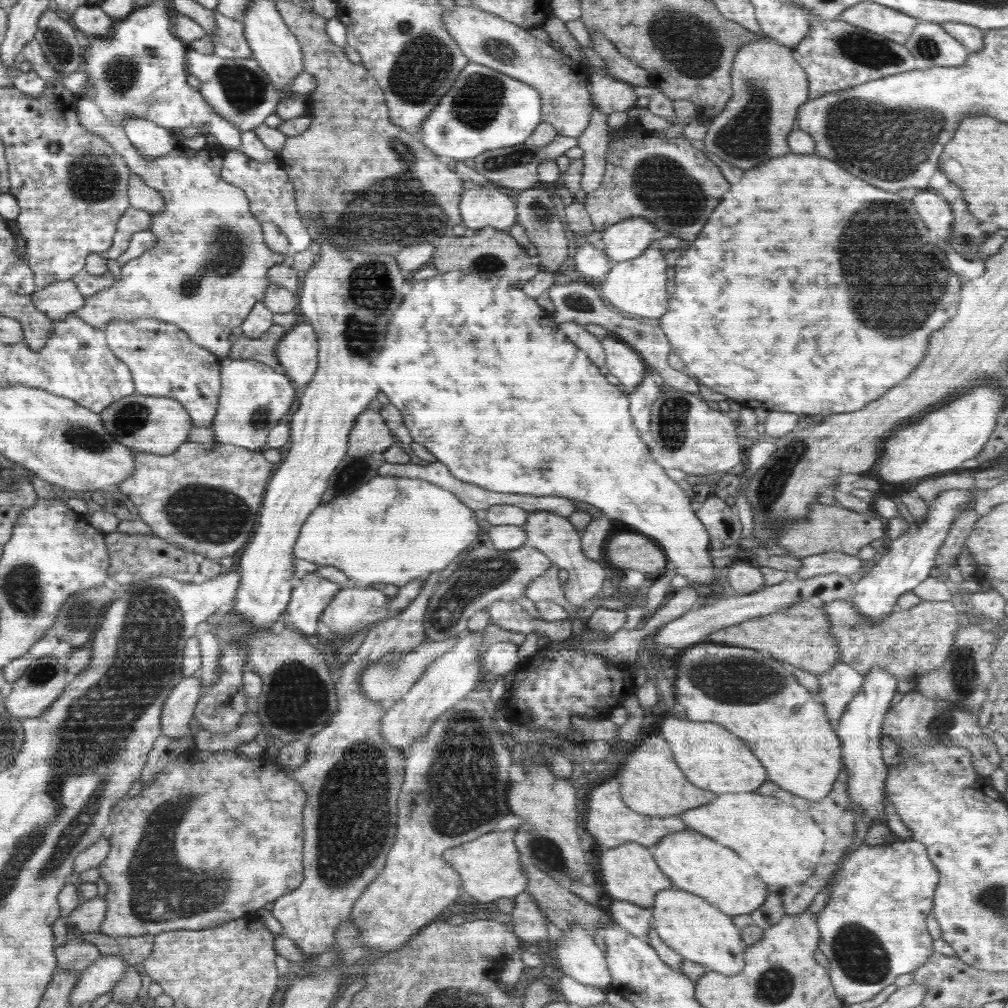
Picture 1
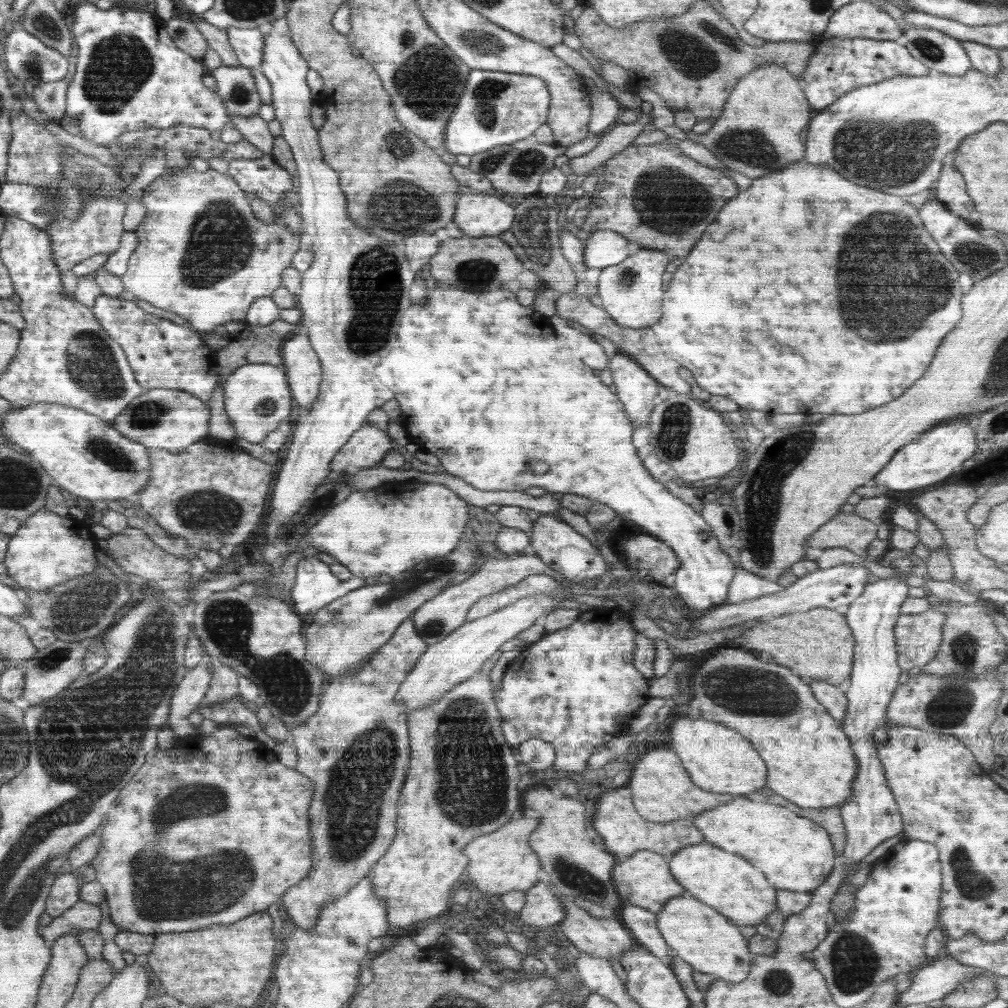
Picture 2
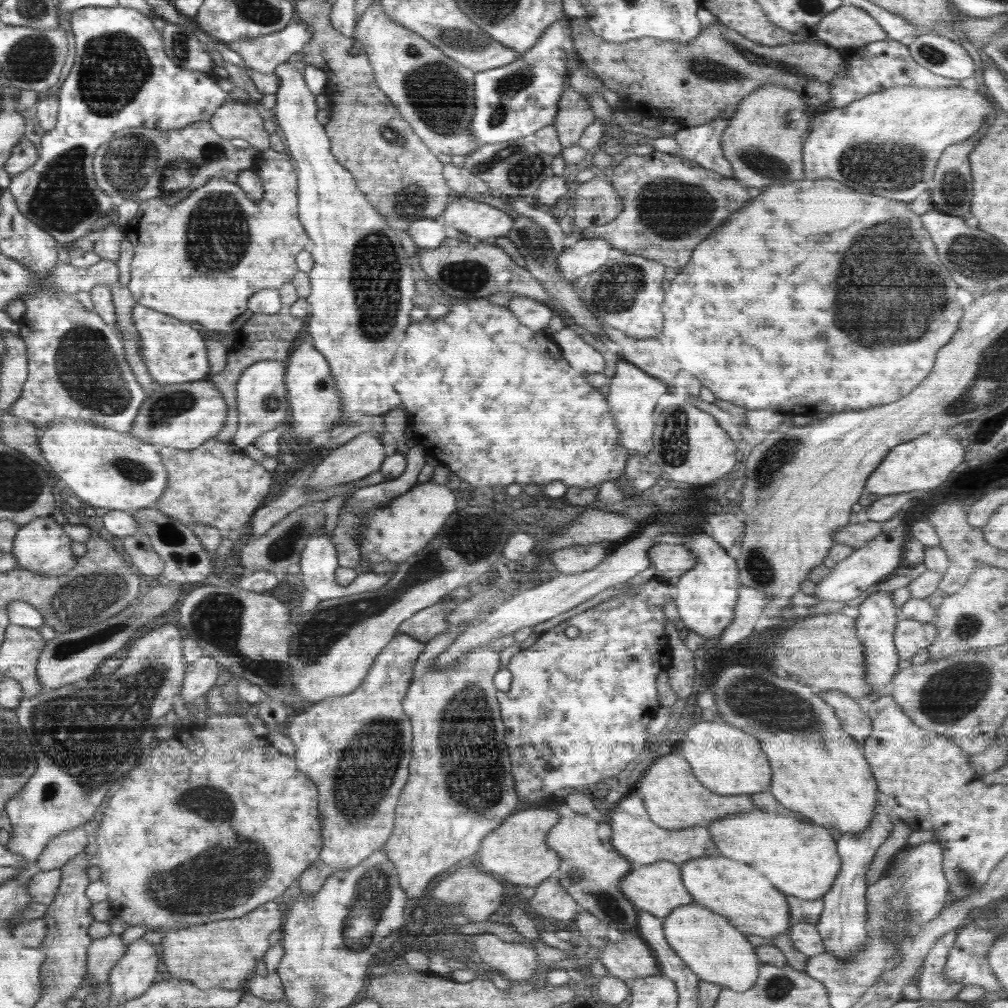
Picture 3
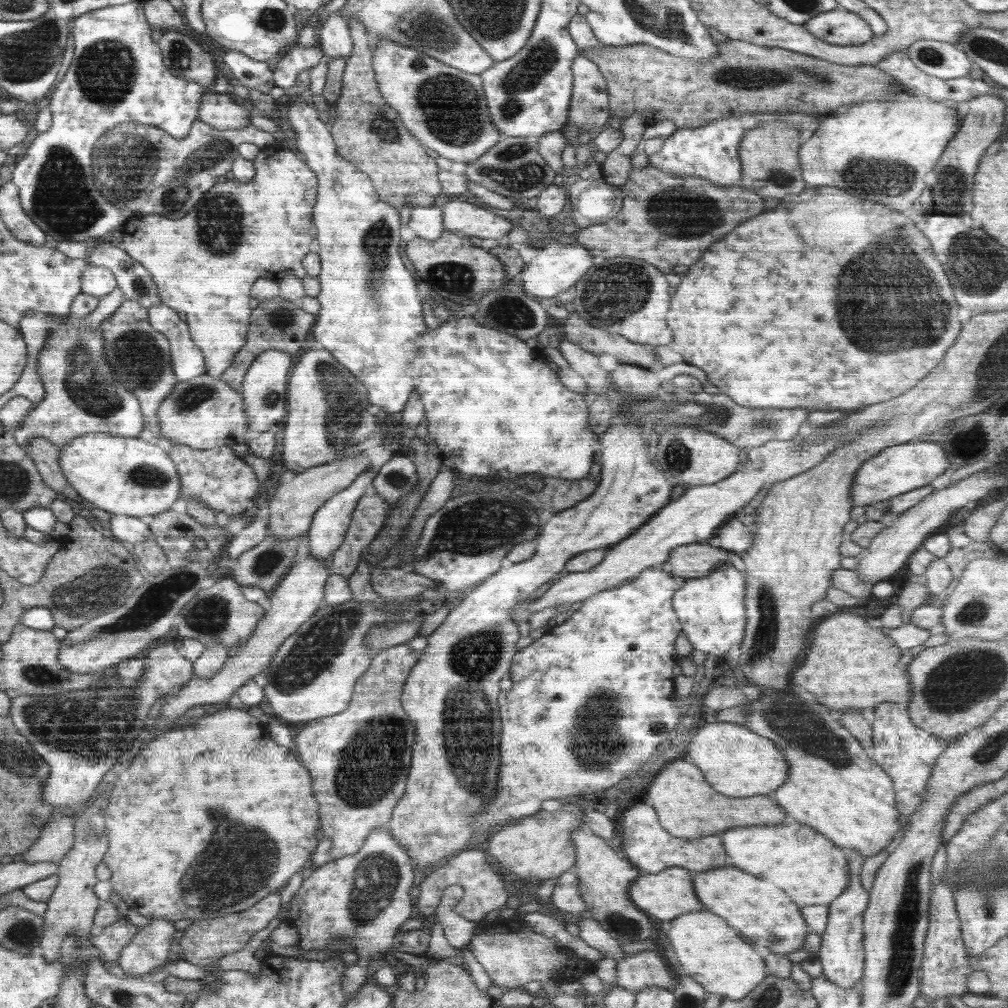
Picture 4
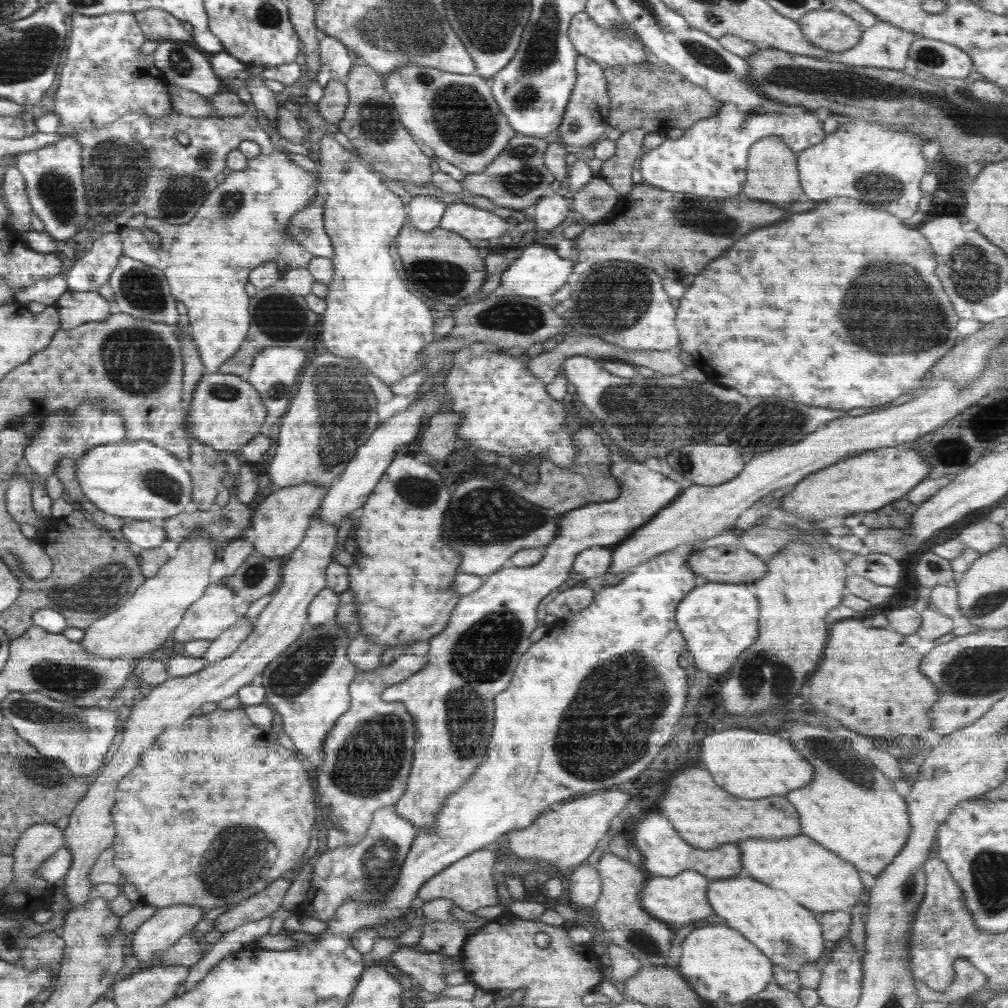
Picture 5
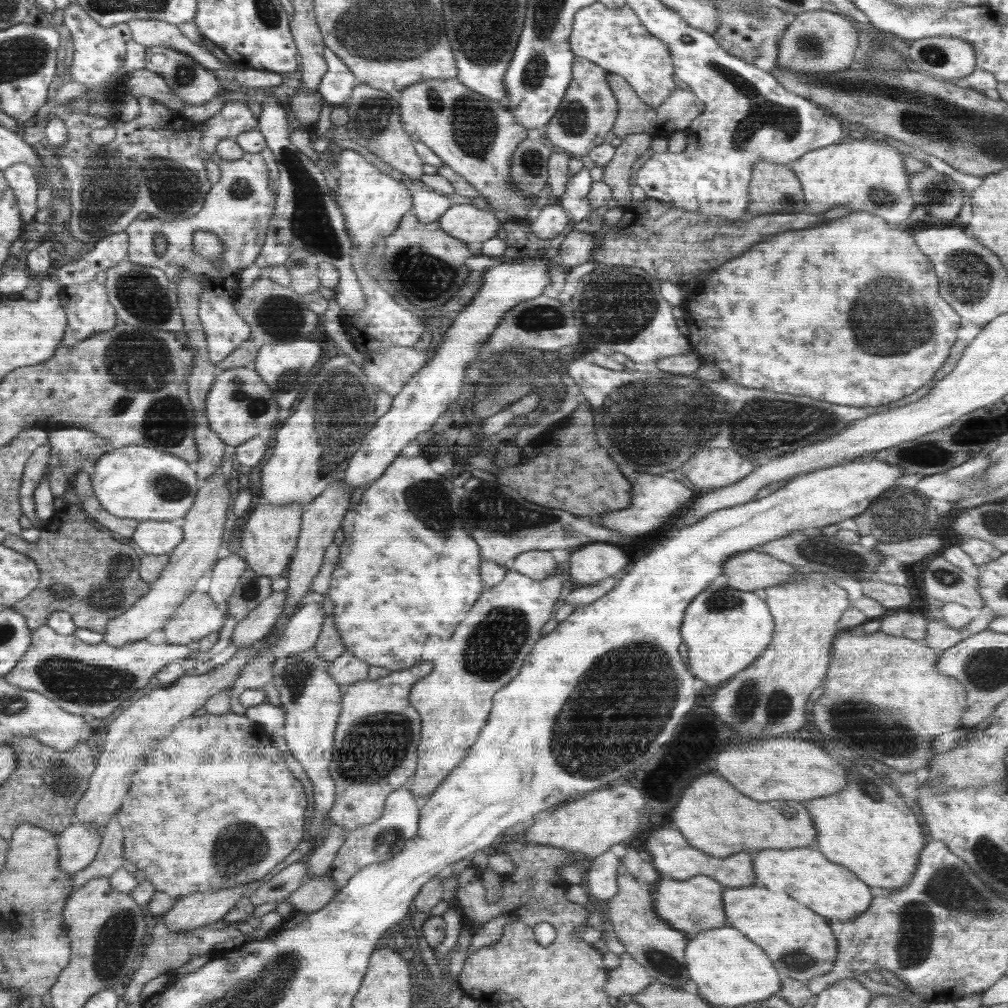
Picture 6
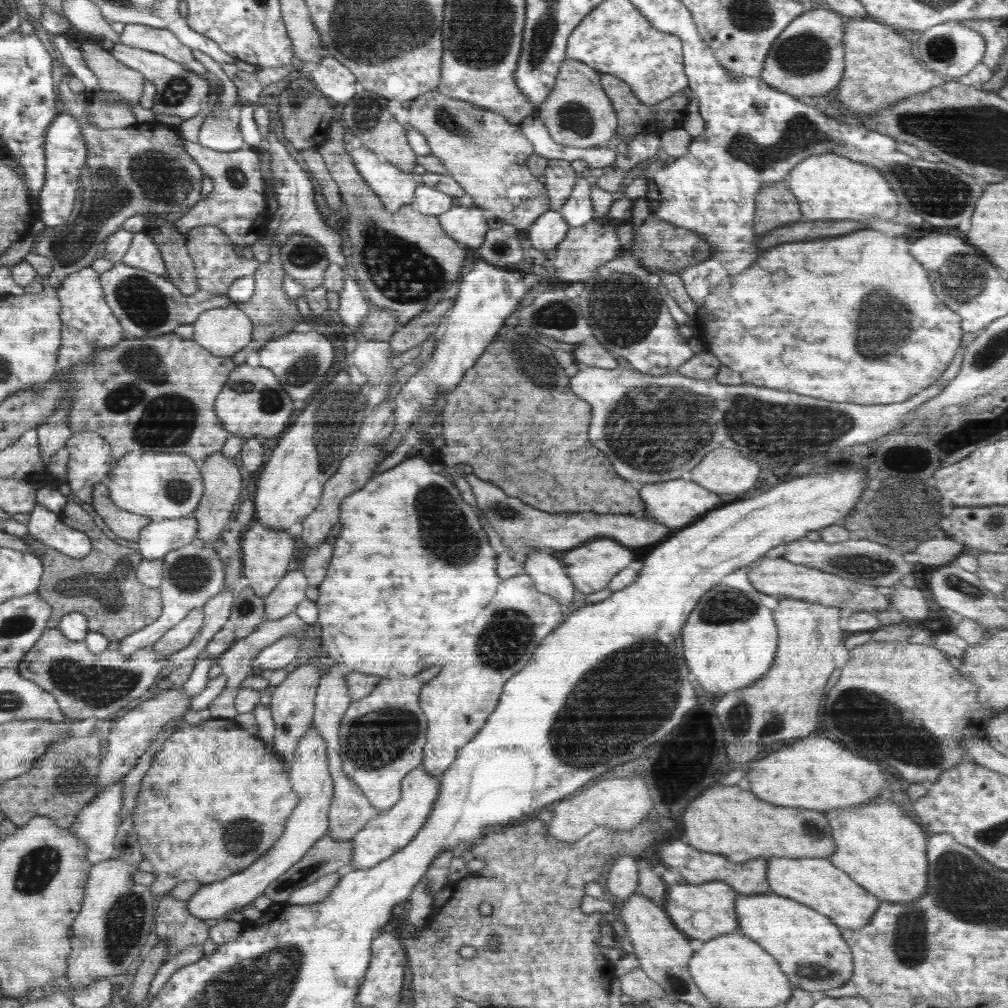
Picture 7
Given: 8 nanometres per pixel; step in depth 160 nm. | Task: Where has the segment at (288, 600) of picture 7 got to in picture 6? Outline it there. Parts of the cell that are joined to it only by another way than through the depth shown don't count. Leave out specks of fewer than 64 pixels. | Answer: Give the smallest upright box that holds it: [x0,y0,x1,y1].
[231,591,286,648]

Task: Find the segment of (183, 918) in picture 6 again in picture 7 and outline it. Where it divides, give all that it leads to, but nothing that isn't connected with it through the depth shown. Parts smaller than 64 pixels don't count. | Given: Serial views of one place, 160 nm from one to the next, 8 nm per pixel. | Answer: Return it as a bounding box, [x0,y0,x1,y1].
[187,727,335,923]

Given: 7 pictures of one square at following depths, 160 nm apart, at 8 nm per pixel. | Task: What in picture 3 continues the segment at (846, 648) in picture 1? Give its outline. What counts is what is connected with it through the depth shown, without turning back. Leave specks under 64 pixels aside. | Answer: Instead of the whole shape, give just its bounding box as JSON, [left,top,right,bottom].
[894,618,937,664]

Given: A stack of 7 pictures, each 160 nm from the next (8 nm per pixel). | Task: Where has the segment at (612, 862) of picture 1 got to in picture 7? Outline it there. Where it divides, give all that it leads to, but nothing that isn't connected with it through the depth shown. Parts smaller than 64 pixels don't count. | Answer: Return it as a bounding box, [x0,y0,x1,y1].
[664,881,741,943]

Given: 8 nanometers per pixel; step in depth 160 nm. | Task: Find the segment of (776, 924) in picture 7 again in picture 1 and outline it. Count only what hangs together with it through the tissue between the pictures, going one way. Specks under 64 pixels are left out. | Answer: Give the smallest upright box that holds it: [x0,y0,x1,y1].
[649,829,770,916]

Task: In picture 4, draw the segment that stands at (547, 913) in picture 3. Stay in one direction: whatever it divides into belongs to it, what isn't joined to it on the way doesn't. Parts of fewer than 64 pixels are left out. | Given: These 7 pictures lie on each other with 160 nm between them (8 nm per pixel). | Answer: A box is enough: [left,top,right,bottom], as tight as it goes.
[552,871,587,914]

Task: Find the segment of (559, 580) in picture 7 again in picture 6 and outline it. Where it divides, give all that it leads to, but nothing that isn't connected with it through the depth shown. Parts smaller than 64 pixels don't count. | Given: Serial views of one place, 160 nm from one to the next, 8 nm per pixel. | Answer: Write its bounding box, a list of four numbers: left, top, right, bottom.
[514,549,558,581]

